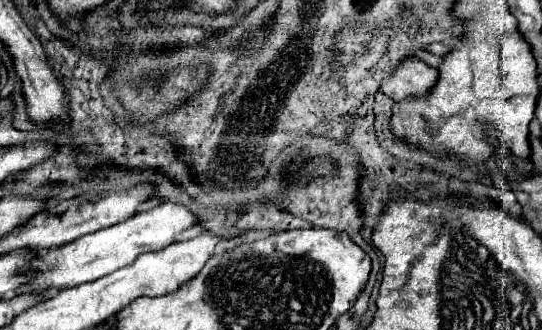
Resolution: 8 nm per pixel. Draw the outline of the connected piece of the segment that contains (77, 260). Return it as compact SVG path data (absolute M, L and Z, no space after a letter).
M161 203L149 211L141 211L133 215L131 219L111 225L107 229L101 229L97 233L85 235L75 239L73 243L67 243L57 249L49 249L39 255L35 261L37 277L23 289L23 291L51 291L51 289L65 289L65 279L69 279L69 287L95 281L103 275L113 273L119 267L125 267L133 263L139 255L149 251L161 251L167 245L175 243L175 237L183 231L199 225L199 217L191 213L185 205L179 203Z

